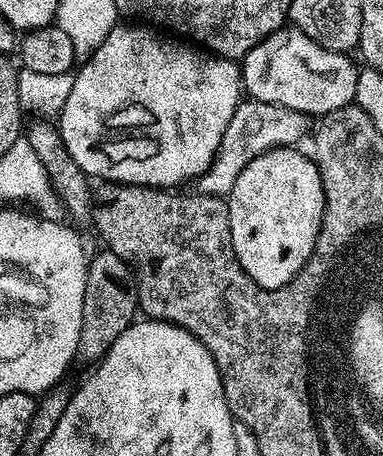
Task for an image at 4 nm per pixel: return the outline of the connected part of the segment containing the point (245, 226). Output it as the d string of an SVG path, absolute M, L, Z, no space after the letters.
M296 146L274 147L271 151L263 152L255 161L251 161L251 165L247 165L247 169L243 169L227 197L231 245L235 249L235 257L247 274L268 290L287 286L303 270L316 249L316 238L324 220L326 200L320 169L308 154L305 156L297 150L301 149Z

